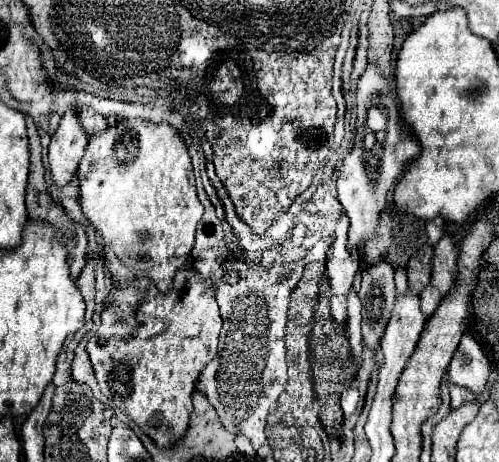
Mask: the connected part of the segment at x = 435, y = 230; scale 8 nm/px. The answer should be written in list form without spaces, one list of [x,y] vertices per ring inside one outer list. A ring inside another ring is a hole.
[[[437,217],[437,219],[433,219],[431,223],[427,223],[427,237],[429,237],[429,245],[433,247],[441,237],[443,237],[443,225],[445,225],[445,221],[441,219],[441,217]]]

